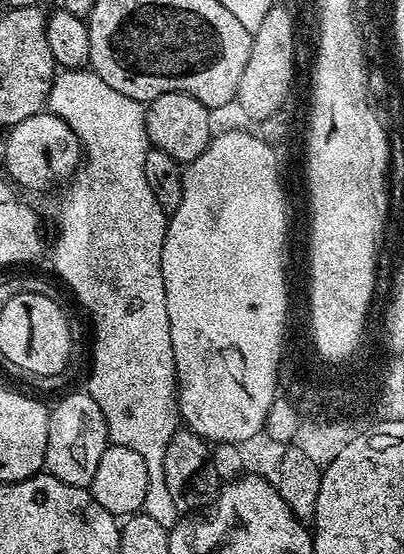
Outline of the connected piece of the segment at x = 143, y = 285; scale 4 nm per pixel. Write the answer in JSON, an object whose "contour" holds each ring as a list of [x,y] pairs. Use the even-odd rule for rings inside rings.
{"contour":[[[79,69],[76,71],[59,70],[54,76],[54,83],[50,86],[50,98],[48,100],[49,114],[63,119],[74,130],[78,138],[81,151],[81,159],[77,171],[70,176],[65,184],[66,192],[58,199],[58,212],[54,219],[58,222],[58,236],[52,239],[52,251],[54,247],[54,267],[58,275],[74,290],[74,295],[86,306],[90,319],[94,322],[94,364],[90,367],[90,380],[87,381],[85,390],[100,405],[100,413],[104,413],[106,433],[109,442],[115,447],[127,447],[136,449],[140,457],[144,457],[144,465],[148,465],[148,493],[144,493],[144,505],[142,511],[152,517],[164,528],[172,528],[180,522],[180,513],[172,502],[172,496],[168,494],[168,485],[164,485],[164,449],[168,449],[168,441],[172,441],[174,434],[180,429],[180,416],[178,413],[178,378],[176,377],[176,365],[172,357],[172,333],[168,325],[168,305],[164,297],[164,277],[160,269],[160,257],[162,256],[162,238],[166,235],[168,222],[167,212],[152,197],[152,189],[148,189],[148,181],[144,177],[144,157],[148,150],[146,137],[146,108],[147,104],[136,101],[132,97],[124,97],[124,93],[116,93],[112,85],[108,85],[94,71]]]}

